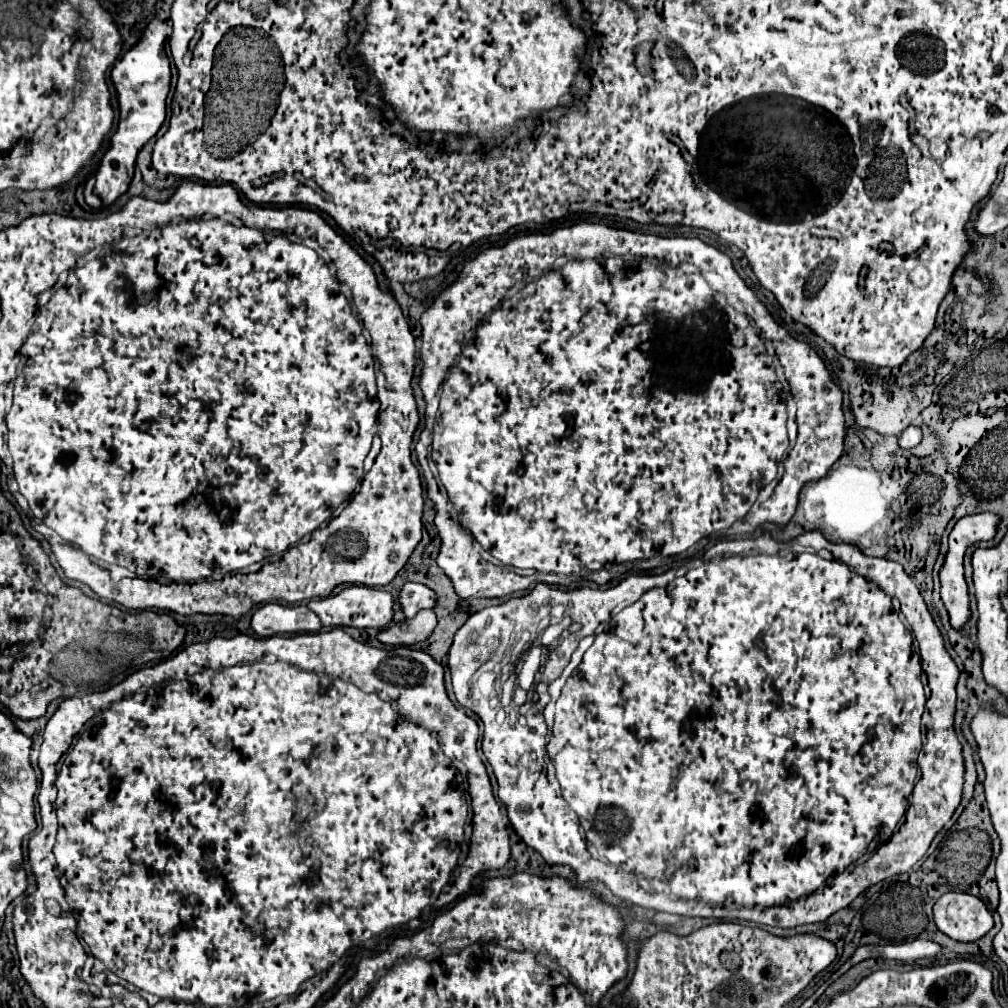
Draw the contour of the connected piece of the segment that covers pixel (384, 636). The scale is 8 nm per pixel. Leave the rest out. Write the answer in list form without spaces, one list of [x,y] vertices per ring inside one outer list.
[[[420,610],[414,618],[402,620],[400,626],[398,626],[398,622],[390,624],[376,638],[388,646],[410,646],[410,644],[424,642],[432,634],[432,628],[436,628],[434,612]]]

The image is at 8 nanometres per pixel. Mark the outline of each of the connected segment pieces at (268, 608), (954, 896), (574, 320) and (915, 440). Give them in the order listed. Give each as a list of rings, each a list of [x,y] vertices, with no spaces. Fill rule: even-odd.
[[[264,604],[252,614],[252,630],[258,636],[274,634],[298,634],[298,632],[318,632],[322,628],[320,618],[306,606],[286,606],[286,604]]]
[[[948,892],[934,904],[934,922],[940,932],[958,940],[980,940],[994,926],[984,902],[966,892]]]
[[[582,221],[576,223],[572,226],[568,227],[559,227],[551,233],[541,233],[534,232],[530,234],[525,234],[522,236],[512,237],[504,246],[490,246],[490,248],[486,248],[486,250],[482,250],[474,260],[470,260],[470,262],[466,262],[464,264],[464,268],[462,268],[462,272],[458,274],[458,278],[456,278],[456,282],[454,284],[450,284],[440,296],[436,296],[434,298],[434,302],[432,302],[432,306],[420,316],[420,324],[422,324],[422,348],[420,348],[420,366],[422,366],[422,374],[420,374],[420,388],[422,388],[422,392],[424,392],[424,400],[426,400],[426,422],[424,422],[424,432],[420,432],[420,436],[418,436],[418,442],[416,442],[416,458],[418,458],[418,462],[420,462],[420,468],[422,468],[422,474],[424,474],[424,478],[426,478],[426,490],[428,490],[428,498],[434,502],[434,508],[436,508],[436,518],[434,518],[434,524],[436,524],[436,528],[438,528],[438,534],[440,534],[440,540],[442,540],[442,544],[440,544],[440,552],[438,552],[438,556],[436,556],[436,564],[440,566],[440,570],[452,580],[452,586],[454,586],[454,590],[456,590],[456,594],[458,594],[458,598],[462,598],[462,600],[466,600],[466,598],[502,598],[502,596],[508,596],[508,594],[512,594],[512,592],[520,592],[520,590],[528,590],[534,582],[538,582],[538,576],[536,576],[536,572],[546,572],[546,574],[578,574],[578,572],[582,572],[582,570],[599,570],[591,573],[589,579],[595,582],[598,585],[605,585],[611,579],[612,575],[608,572],[606,568],[602,568],[602,566],[606,566],[606,564],[622,564],[622,562],[634,562],[634,560],[646,560],[646,558],[652,558],[652,556],[674,556],[674,554],[680,554],[680,552],[686,552],[690,546],[694,546],[698,540],[702,540],[702,538],[706,538],[706,536],[710,536],[712,532],[718,532],[718,530],[724,530],[724,528],[730,528],[736,520],[740,520],[740,518],[744,518],[746,514],[748,514],[748,510],[752,508],[752,504],[756,502],[756,498],[758,498],[758,492],[768,484],[768,482],[772,482],[774,478],[776,478],[776,474],[778,474],[778,462],[782,460],[782,456],[784,456],[784,452],[786,452],[786,448],[788,448],[788,434],[786,434],[786,420],[788,420],[788,412],[786,412],[786,400],[787,398],[791,398],[796,406],[798,406],[798,418],[796,418],[796,422],[798,422],[798,442],[796,442],[796,446],[792,448],[792,452],[788,454],[788,458],[784,460],[784,464],[786,464],[786,474],[782,476],[782,480],[778,482],[778,486],[776,486],[776,490],[774,490],[774,494],[764,502],[764,504],[760,504],[760,506],[756,506],[754,508],[754,514],[750,516],[750,518],[746,518],[746,530],[744,532],[754,532],[756,528],[760,528],[762,524],[774,524],[774,526],[778,526],[778,528],[784,528],[788,522],[790,522],[790,518],[794,516],[794,510],[796,510],[796,504],[798,504],[798,492],[800,492],[800,488],[806,484],[806,482],[810,482],[810,480],[818,480],[818,478],[822,478],[822,476],[826,476],[826,472],[830,470],[830,466],[842,456],[842,452],[844,452],[844,440],[846,440],[846,424],[844,424],[844,414],[842,414],[842,390],[834,384],[834,380],[832,380],[832,376],[830,376],[830,372],[826,370],[826,366],[824,366],[824,360],[816,354],[816,350],[810,346],[810,344],[806,344],[804,340],[798,340],[798,338],[794,338],[794,336],[790,336],[784,328],[780,328],[776,322],[774,322],[774,318],[772,318],[772,314],[764,308],[764,304],[756,298],[756,294],[744,284],[744,280],[738,276],[738,272],[734,270],[734,266],[732,266],[732,260],[726,256],[726,254],[722,254],[718,248],[714,248],[714,246],[708,246],[706,242],[702,242],[702,240],[698,238],[686,238],[684,236],[673,236],[673,237],[661,237],[652,234],[634,232],[626,229],[619,229],[615,227],[610,227],[603,223],[591,223],[587,221]],[[556,244],[556,250],[570,250],[570,258],[574,258],[574,260],[568,260],[562,268],[552,268],[552,262],[556,260],[556,250],[552,250],[552,246]],[[624,254],[630,254],[630,256],[638,256],[638,260],[630,260],[630,262],[626,262],[626,260],[622,260],[622,258],[618,258],[618,256],[624,256]],[[728,297],[732,299],[738,299],[742,302],[744,307],[744,313],[738,312],[734,306],[732,306],[732,302],[728,302]],[[472,328],[476,328],[476,332],[474,332],[474,336],[464,344],[464,348],[462,348],[462,340],[464,340],[464,334],[468,332],[468,330],[472,330]],[[764,336],[764,338],[770,338],[772,340],[772,349],[767,350],[765,346],[765,340],[760,338]],[[777,358],[777,366],[782,366],[784,374],[786,374],[786,380],[788,383],[784,384],[780,380],[778,380],[778,376],[775,371],[774,359]],[[430,444],[432,444],[432,460],[434,460],[434,464],[436,464],[436,468],[438,468],[438,478],[440,478],[440,482],[442,482],[442,486],[446,488],[446,494],[448,494],[448,498],[450,498],[450,502],[454,504],[454,508],[456,508],[456,512],[458,512],[458,520],[460,520],[460,524],[474,536],[474,540],[478,542],[474,542],[472,540],[472,536],[458,524],[458,520],[452,516],[454,514],[454,510],[452,510],[452,504],[448,502],[448,498],[442,494],[442,490],[440,490],[440,486],[438,486],[438,481],[434,478],[434,474],[432,474],[432,470],[430,470],[430,466],[428,466],[428,454],[430,454]],[[580,498],[584,498],[586,502],[584,502],[584,506],[590,510],[590,512],[586,512],[586,514],[590,514],[590,516],[586,516],[586,518],[590,518],[590,520],[580,520],[582,518],[582,500]]]
[[[908,426],[908,428],[900,434],[898,444],[900,444],[900,448],[908,450],[908,448],[918,446],[918,444],[920,444],[920,440],[922,440],[922,430],[920,430],[918,426]]]

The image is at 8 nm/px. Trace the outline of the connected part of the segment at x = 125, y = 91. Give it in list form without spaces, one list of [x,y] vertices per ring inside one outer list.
[[[154,18],[144,28],[140,40],[112,66],[110,80],[118,94],[118,126],[110,138],[110,148],[104,152],[100,168],[96,172],[94,193],[102,200],[102,208],[110,206],[128,190],[134,174],[134,162],[140,148],[156,136],[166,118],[166,99],[170,90],[170,58],[164,50],[170,26],[160,18]]]

